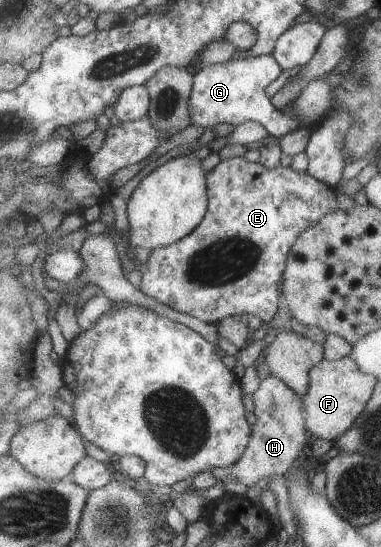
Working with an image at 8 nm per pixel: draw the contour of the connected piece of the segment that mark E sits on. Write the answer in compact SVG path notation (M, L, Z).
M244 157L222 160L214 170L208 172L206 184L209 201L204 220L182 240L150 252L148 270L142 275L139 289L160 304L215 326L223 318L236 315L246 319L258 316L265 325L274 318L281 308L279 305L285 302L282 276L286 272L286 260L292 246L310 225L314 226L326 214L338 210L337 192L309 172L298 172L291 166L281 165L272 169L259 162L248 162Z

